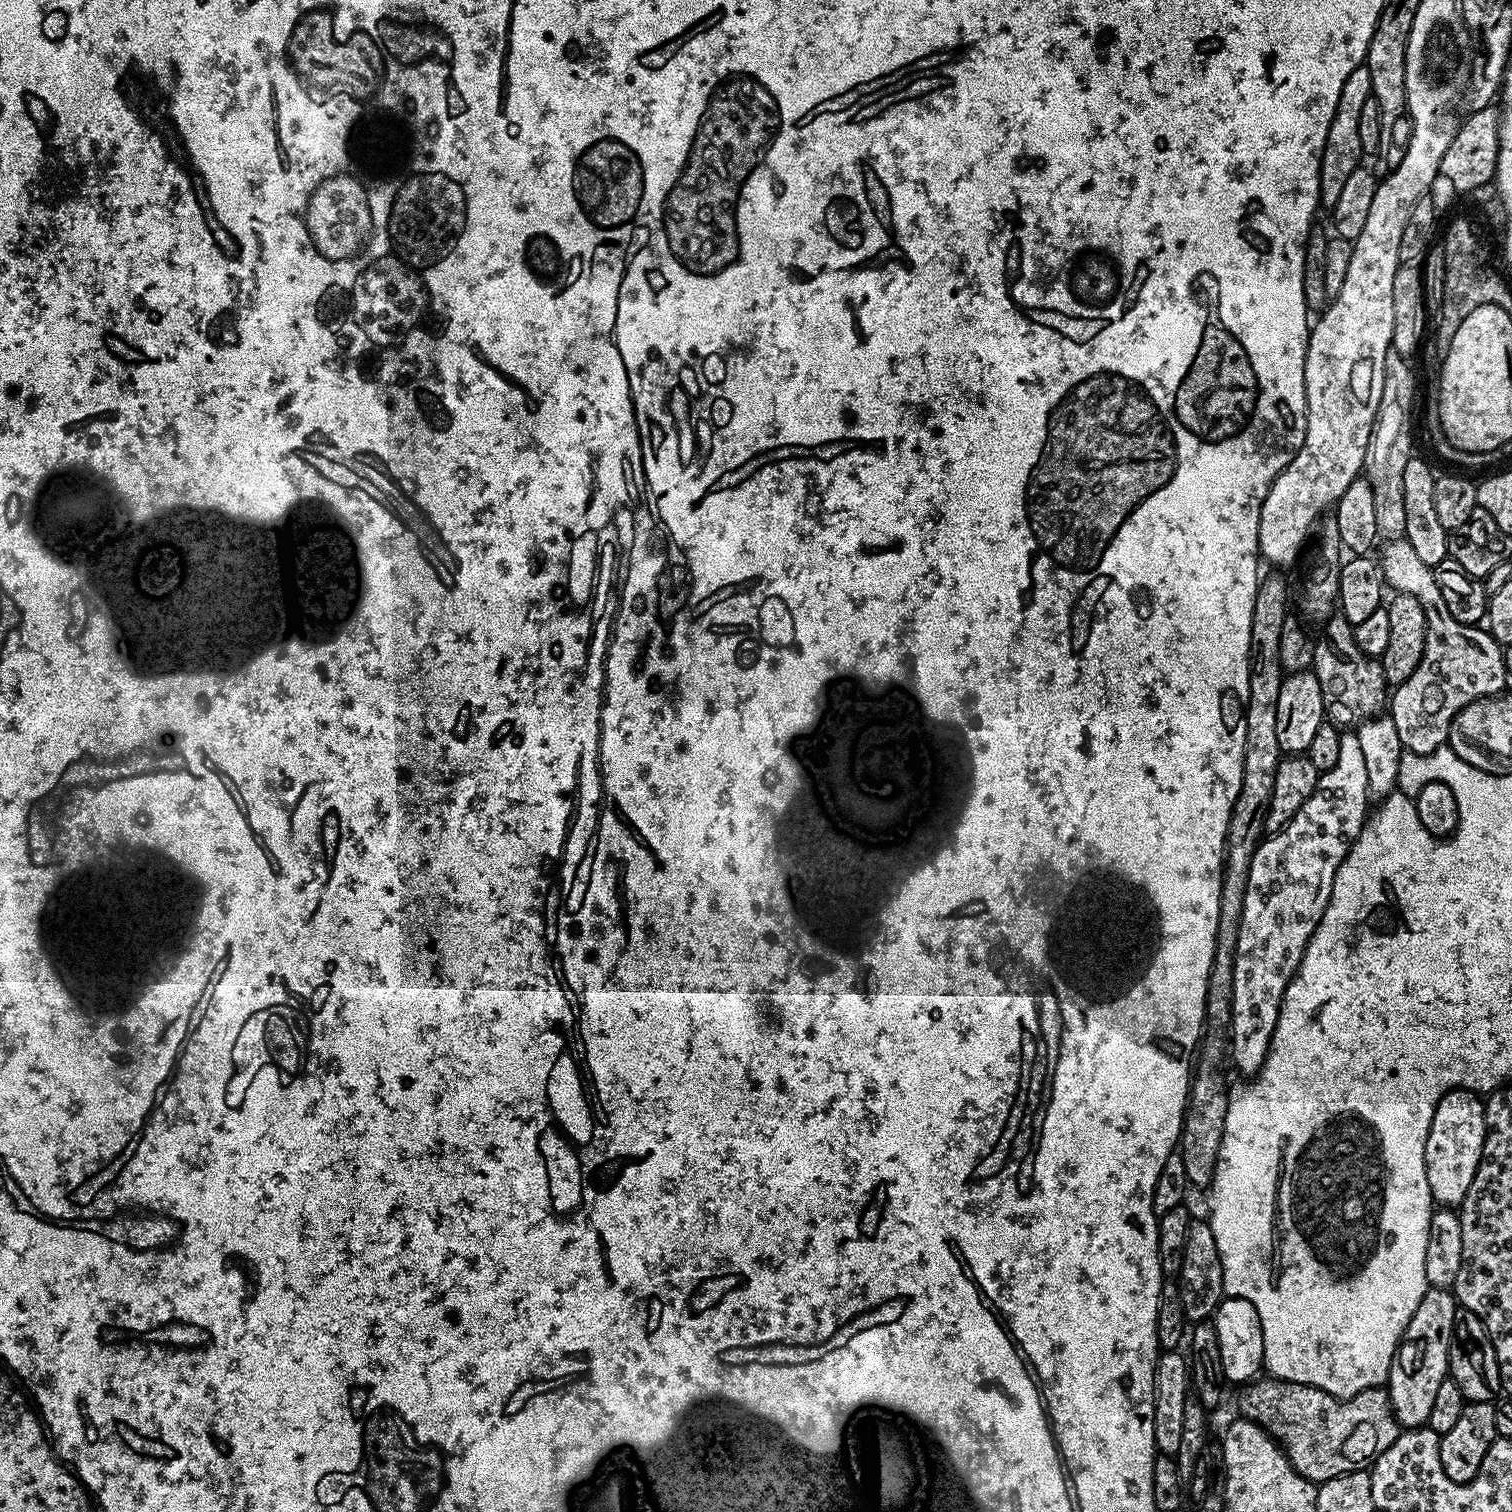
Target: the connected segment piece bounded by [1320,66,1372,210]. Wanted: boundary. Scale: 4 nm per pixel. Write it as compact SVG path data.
M1366 66L1355 68L1342 85L1342 94L1338 94L1338 106L1334 110L1334 122L1330 122L1330 134L1326 134L1326 146L1322 150L1320 163L1320 203L1325 209L1332 209L1338 202L1342 185L1350 179L1356 168L1361 167L1364 156L1364 132L1360 123L1364 120L1364 107L1372 100L1370 70Z

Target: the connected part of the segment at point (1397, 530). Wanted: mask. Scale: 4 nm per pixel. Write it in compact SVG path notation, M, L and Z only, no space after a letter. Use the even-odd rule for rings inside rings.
M1391 350L1386 354L1386 366L1382 374L1382 398L1370 430L1370 442L1366 446L1363 475L1374 490L1374 511L1378 518L1378 530L1384 538L1403 537L1406 530L1406 506L1402 503L1402 473L1406 462L1414 455L1412 448L1412 403L1416 400L1416 372L1405 357Z

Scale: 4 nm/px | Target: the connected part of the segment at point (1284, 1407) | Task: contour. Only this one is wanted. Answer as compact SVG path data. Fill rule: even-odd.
M1256 1378L1245 1383L1239 1392L1239 1415L1243 1419L1253 1420L1255 1424L1266 1429L1272 1435L1273 1440L1284 1449L1294 1470L1298 1470L1298 1474L1302 1474L1317 1486L1325 1484L1330 1478L1338 1478L1342 1474L1371 1469L1378 1457L1393 1444L1402 1431L1396 1422L1396 1416L1392 1413L1392 1403L1388 1397L1387 1387L1384 1386L1367 1388L1362 1390L1362 1394L1350 1400L1342 1400L1314 1386L1291 1384L1275 1378Z

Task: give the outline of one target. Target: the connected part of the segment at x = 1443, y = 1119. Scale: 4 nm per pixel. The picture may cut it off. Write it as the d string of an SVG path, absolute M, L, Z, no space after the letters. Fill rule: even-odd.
M1456 1088L1453 1092L1446 1093L1434 1110L1434 1118L1430 1122L1430 1134L1426 1134L1426 1182L1430 1182L1430 1194L1437 1205L1455 1209L1466 1198L1470 1182L1474 1182L1474 1174L1484 1156L1486 1138L1484 1106L1485 1101L1477 1093Z

